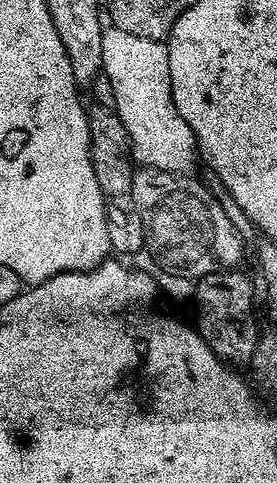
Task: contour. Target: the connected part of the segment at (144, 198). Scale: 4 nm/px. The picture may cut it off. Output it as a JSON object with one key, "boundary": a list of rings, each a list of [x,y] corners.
{"boundary":[[[138,168],[133,175],[133,186],[131,187],[131,199],[135,199],[135,207],[139,211],[139,219],[143,219],[143,231],[145,232],[145,248],[149,254],[158,263],[160,263],[167,271],[171,271],[175,275],[183,275],[190,279],[200,279],[217,273],[220,269],[237,269],[240,266],[240,261],[245,257],[245,241],[241,238],[239,230],[233,226],[233,221],[227,214],[221,210],[221,205],[200,185],[197,181],[192,181],[192,176],[183,173],[160,173],[157,169]]]}

